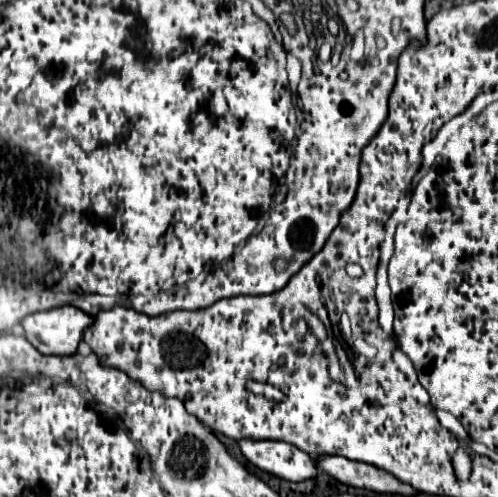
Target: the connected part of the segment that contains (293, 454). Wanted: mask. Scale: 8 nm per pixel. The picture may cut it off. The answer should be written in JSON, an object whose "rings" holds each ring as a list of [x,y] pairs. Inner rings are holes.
{"rings":[[[242,439],[240,449],[244,457],[262,471],[268,471],[286,481],[306,481],[316,477],[316,465],[310,455],[304,455],[290,443],[268,443]]]}

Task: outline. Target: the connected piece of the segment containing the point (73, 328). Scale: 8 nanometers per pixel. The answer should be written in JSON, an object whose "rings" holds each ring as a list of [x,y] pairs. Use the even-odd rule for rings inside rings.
{"rings":[[[64,305],[60,309],[32,313],[22,321],[26,339],[42,353],[74,355],[88,325],[94,323],[84,311]]]}

